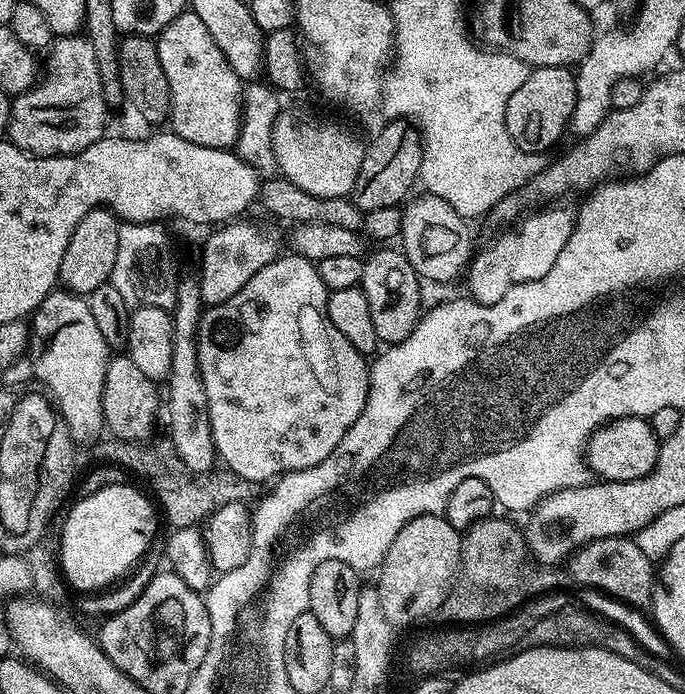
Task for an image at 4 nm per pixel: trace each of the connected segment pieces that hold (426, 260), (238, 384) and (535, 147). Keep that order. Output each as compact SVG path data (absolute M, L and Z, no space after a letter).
M428 193L409 199L401 211L401 249L423 281L444 284L467 269L473 255L472 232L461 213Z
M297 254L283 256L271 260L265 268L258 270L258 274L254 274L254 278L250 278L250 282L246 282L246 286L242 286L238 294L234 294L234 298L226 298L226 302L211 305L200 317L200 331L196 333L200 377L206 386L206 402L217 457L227 471L242 477L243 480L253 482L261 482L260 480L272 482L289 472L317 468L327 456L332 454L338 442L342 442L350 426L354 426L358 414L362 414L366 406L368 397L369 361L358 350L354 350L354 346L350 346L350 342L346 342L346 338L342 338L338 330L334 330L334 322L330 322L328 317L329 290L322 282L322 278L318 278L316 264Z
M571 67L532 68L506 106L506 130L522 151L547 153L569 127L575 105L576 78Z

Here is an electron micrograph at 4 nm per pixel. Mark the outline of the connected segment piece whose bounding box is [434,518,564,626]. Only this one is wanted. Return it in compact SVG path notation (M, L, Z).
M489 518L471 524L460 541L460 571L452 592L434 614L440 626L471 626L513 613L525 601L551 593L563 582L559 567L541 566L530 555L524 534L508 520Z

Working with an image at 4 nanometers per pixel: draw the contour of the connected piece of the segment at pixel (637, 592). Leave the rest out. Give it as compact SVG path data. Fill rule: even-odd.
M626 536L614 538L598 538L585 548L577 548L571 557L572 576L580 583L581 589L595 588L598 592L620 600L628 607L637 610L648 610L652 606L652 593L656 591L658 579L654 561L646 558L642 550L638 550L636 540Z

